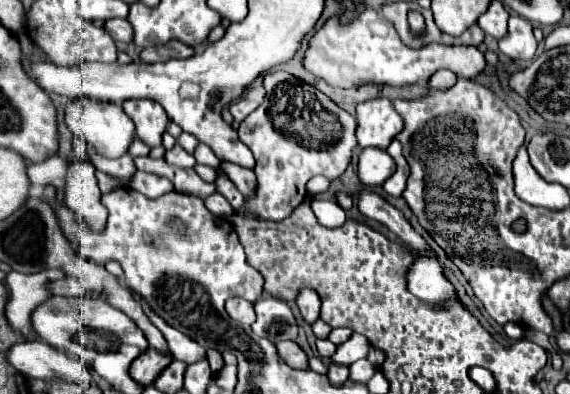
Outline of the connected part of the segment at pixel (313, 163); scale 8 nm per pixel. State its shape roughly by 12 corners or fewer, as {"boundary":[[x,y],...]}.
{"boundary":[[285,71],[241,125],[257,191],[287,219],[315,175],[337,179],[355,117]]}

